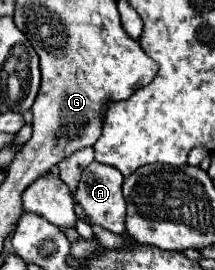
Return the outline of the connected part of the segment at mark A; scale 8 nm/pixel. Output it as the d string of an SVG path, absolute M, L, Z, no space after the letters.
M93 161L83 169L81 181L75 189L75 201L81 205L87 219L93 225L99 225L117 235L125 231L125 199L121 193L121 185L123 185L123 175L117 169L113 169L113 165L103 165Z

